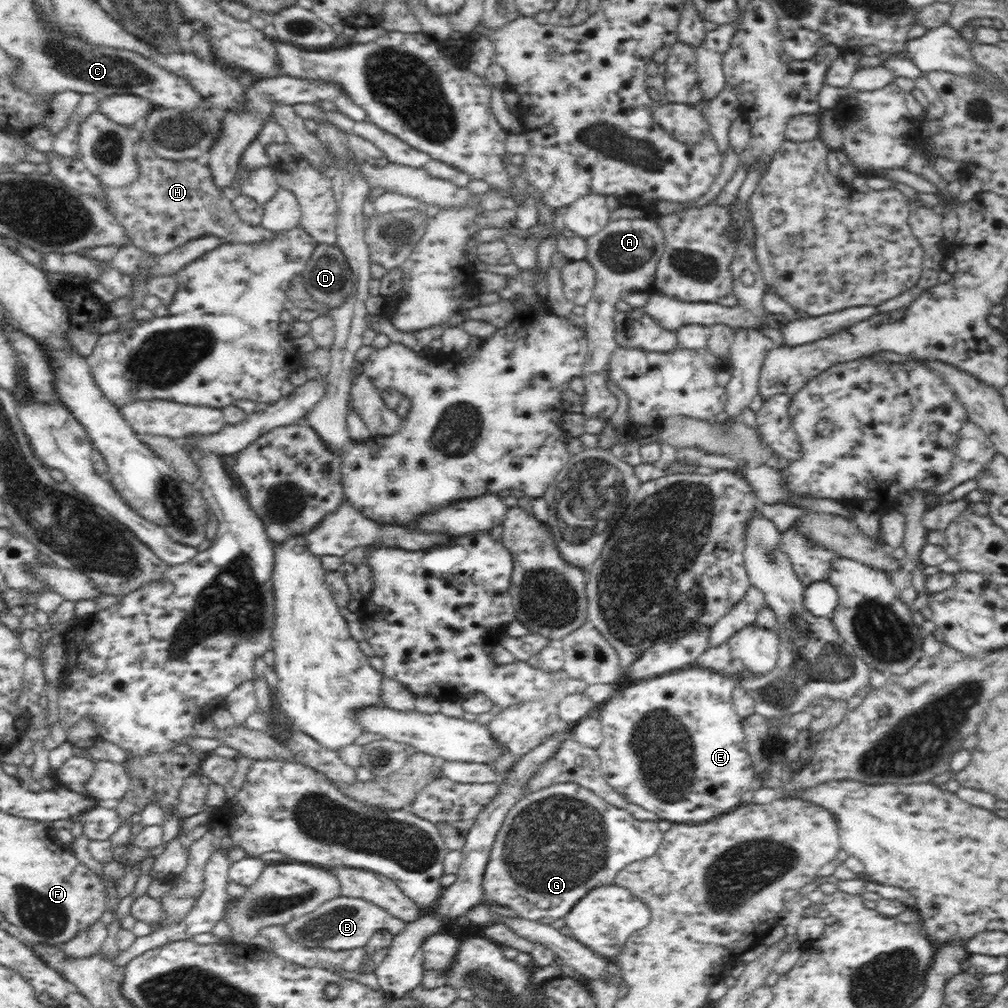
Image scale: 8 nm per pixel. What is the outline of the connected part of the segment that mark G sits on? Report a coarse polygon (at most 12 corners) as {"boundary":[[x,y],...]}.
{"boundary":[[579,784],[522,797],[487,902],[551,925],[656,854],[640,821]]}

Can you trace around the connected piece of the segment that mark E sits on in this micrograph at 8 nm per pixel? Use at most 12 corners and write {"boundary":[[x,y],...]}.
{"boundary":[[695,665],[593,713],[605,781],[676,824],[744,804],[734,675]]}

